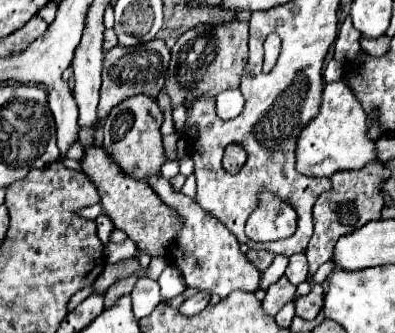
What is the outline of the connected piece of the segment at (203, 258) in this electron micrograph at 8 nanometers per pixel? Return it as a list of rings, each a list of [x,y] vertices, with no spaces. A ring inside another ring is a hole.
[[[149,177],[147,183],[157,191],[157,195],[169,207],[177,209],[181,213],[181,217],[185,219],[185,225],[183,225],[177,241],[173,243],[171,251],[167,253],[167,261],[181,269],[189,287],[219,295],[221,299],[225,299],[231,291],[237,291],[237,289],[255,291],[259,287],[261,273],[247,261],[247,257],[239,249],[235,235],[221,221],[217,221],[217,217],[213,217],[205,209],[201,209],[199,203],[185,197],[183,193],[173,191],[165,177]]]

